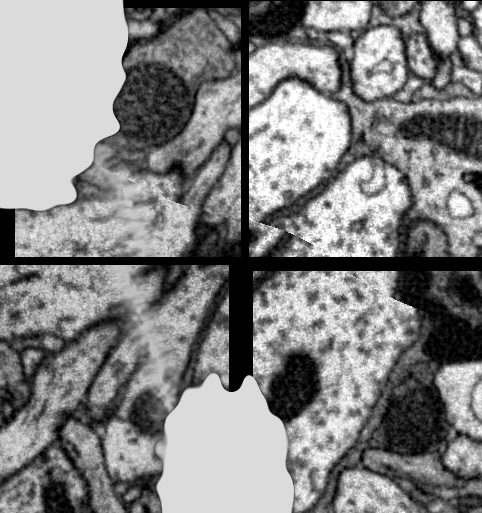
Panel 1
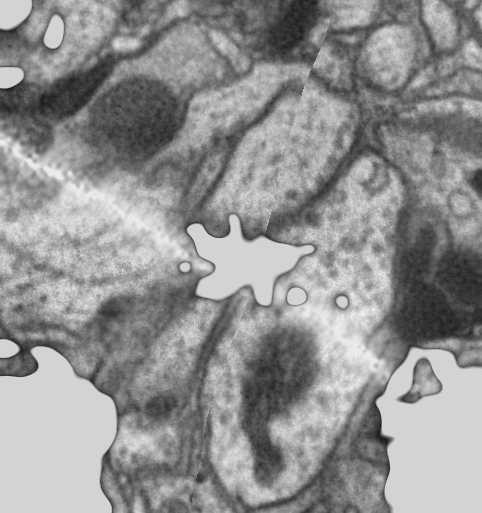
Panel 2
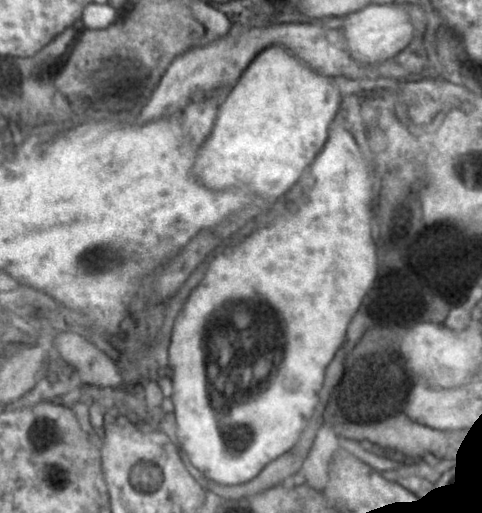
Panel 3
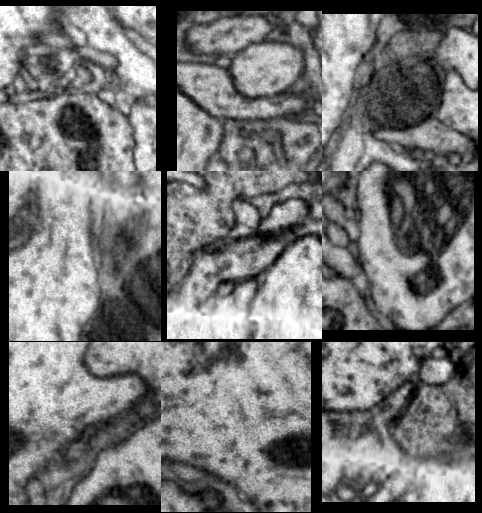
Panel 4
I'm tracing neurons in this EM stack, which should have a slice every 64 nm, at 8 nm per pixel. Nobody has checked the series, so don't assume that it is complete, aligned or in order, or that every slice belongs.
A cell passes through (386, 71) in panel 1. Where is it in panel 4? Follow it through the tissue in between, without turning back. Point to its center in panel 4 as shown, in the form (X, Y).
(264, 69)

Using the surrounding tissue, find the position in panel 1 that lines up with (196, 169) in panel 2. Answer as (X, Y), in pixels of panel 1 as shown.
(205, 156)

